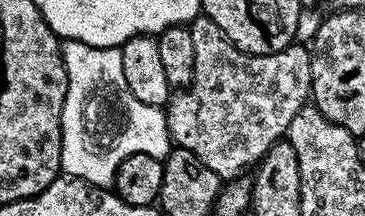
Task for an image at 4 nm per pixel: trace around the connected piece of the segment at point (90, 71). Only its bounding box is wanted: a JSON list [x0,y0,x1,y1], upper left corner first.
[60,40,170,188]

